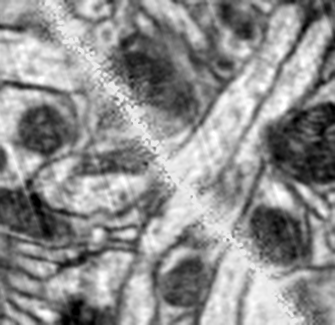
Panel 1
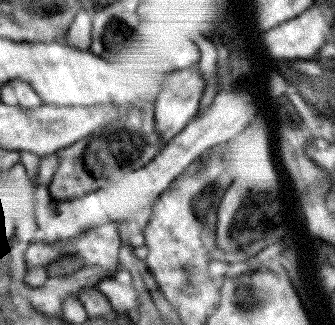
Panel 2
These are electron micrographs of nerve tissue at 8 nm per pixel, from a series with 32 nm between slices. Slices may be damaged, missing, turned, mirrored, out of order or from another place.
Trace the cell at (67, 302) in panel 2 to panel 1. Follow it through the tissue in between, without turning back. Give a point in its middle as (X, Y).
(21, 282)

